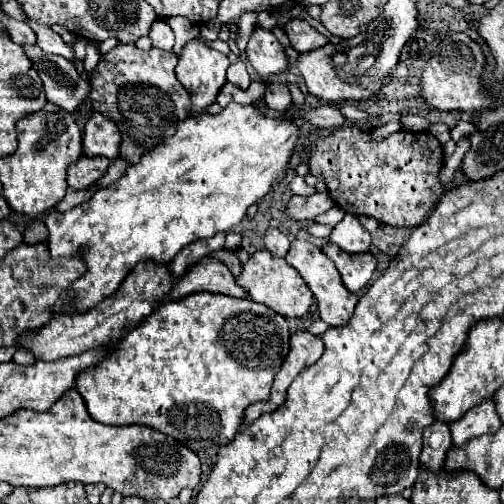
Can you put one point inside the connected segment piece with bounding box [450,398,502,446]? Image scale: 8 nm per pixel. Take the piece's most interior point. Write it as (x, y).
(483, 419)

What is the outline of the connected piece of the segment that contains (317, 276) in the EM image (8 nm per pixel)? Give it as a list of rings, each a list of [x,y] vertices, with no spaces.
[[[296,238],[286,254],[286,262],[296,268],[300,272],[300,276],[304,278],[304,282],[308,284],[308,288],[312,290],[314,298],[318,300],[318,312],[320,312],[320,318],[328,324],[328,326],[342,326],[350,320],[352,312],[354,312],[354,306],[358,304],[358,298],[356,294],[348,292],[340,280],[340,274],[336,270],[336,266],[332,264],[332,260],[328,260],[324,256],[324,252],[314,246],[310,240],[304,240],[304,238]]]

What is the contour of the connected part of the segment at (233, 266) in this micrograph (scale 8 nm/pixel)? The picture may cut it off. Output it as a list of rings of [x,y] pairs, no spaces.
[[[222,250],[222,252],[214,252],[214,256],[216,258],[220,258],[230,270],[232,270],[232,274],[234,276],[238,276],[240,274],[240,270],[242,270],[242,264],[240,264],[240,260],[238,260],[238,256],[232,252],[232,250]]]

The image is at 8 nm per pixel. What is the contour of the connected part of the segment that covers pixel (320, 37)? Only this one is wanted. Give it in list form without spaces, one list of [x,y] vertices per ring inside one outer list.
[[[290,20],[286,26],[284,26],[288,38],[290,38],[290,44],[296,52],[308,52],[308,50],[314,50],[314,48],[320,48],[324,44],[328,44],[328,38],[324,34],[320,34],[316,28],[312,28],[308,22],[304,20]]]

